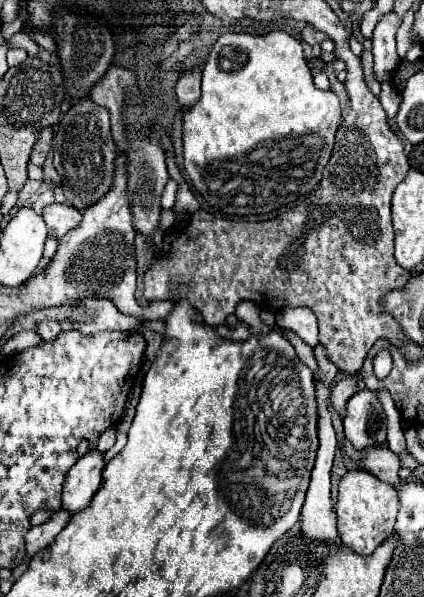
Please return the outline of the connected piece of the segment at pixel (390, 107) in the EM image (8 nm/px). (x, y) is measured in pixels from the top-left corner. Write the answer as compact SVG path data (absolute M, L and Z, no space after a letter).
M383 81L381 83L381 93L379 93L379 101L387 113L389 119L393 119L397 115L397 109L399 109L399 103L401 103L401 95L399 91L389 83L389 81Z

